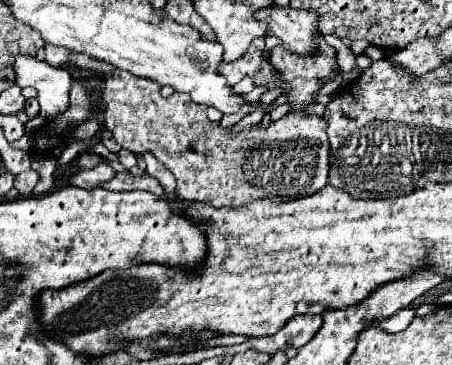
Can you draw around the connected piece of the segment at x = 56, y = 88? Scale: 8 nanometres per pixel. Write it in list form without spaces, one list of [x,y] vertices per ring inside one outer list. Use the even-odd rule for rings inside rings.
[[[16,56],[16,84],[22,88],[34,86],[38,90],[40,116],[46,120],[62,114],[70,104],[70,74],[64,68],[50,66],[48,62],[30,56]]]

